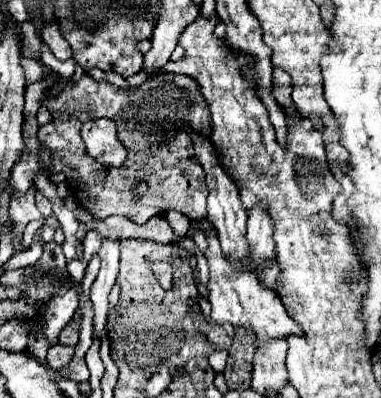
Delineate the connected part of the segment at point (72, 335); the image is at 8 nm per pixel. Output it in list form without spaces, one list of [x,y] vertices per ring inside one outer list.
[[[69,324],[66,326],[59,335],[59,343],[65,346],[71,346],[71,344],[77,344],[79,342],[79,326],[73,326]]]

